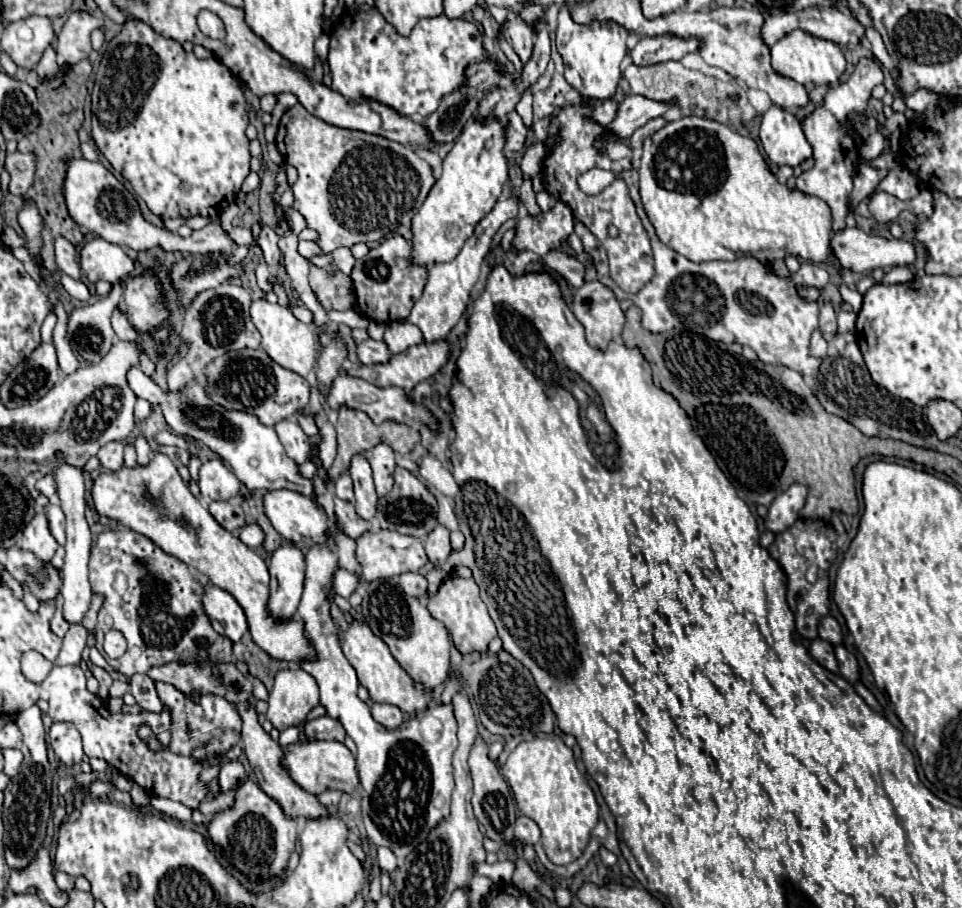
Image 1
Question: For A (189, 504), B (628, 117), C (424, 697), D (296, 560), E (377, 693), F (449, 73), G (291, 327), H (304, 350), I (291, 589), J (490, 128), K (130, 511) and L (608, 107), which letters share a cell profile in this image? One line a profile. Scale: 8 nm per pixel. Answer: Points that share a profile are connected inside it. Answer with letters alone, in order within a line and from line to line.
A K
B
C E
D I
F
G H
J
L

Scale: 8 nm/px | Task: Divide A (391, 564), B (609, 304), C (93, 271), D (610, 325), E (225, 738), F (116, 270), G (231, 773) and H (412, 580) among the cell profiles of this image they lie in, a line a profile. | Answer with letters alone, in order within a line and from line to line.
A
B D
C F
E
G
H

